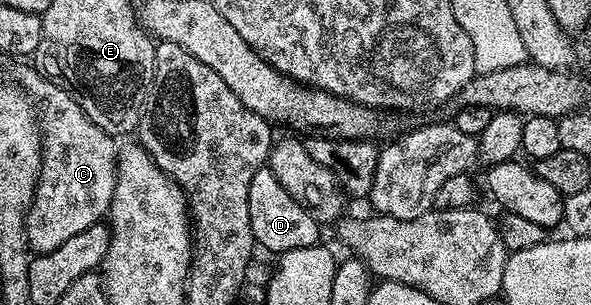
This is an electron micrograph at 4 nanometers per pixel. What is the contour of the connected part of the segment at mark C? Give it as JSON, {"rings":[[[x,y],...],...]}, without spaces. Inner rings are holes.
{"rings":[[[36,69],[23,71],[19,82],[39,107],[41,124],[41,175],[25,217],[25,231],[30,251],[46,254],[108,215],[115,192],[119,146],[113,143],[114,135],[95,125],[68,92]]]}

